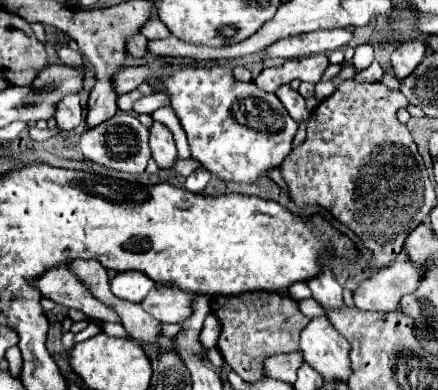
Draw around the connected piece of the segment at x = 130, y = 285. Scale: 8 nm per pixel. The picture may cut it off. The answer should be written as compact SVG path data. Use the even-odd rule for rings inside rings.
M121 272L121 274L115 274L111 280L111 292L117 298L137 302L137 304L149 294L153 286L155 282L151 278L145 278L145 274L139 274L139 272Z

